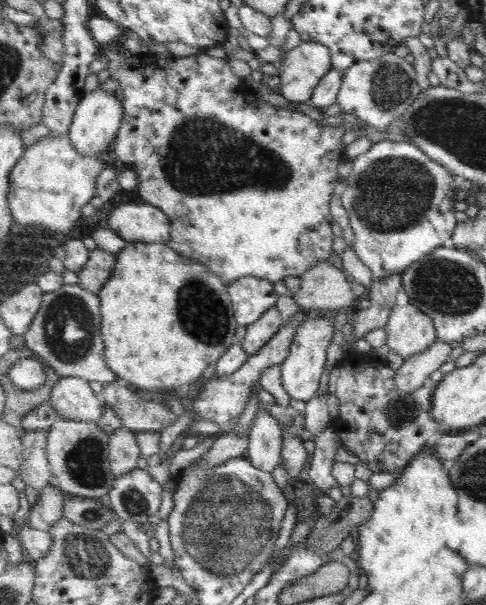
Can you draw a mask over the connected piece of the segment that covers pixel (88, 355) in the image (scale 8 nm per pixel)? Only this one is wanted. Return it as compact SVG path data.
M65 284L63 288L59 288L55 292L47 292L43 296L39 313L31 324L29 331L23 336L24 344L29 350L39 355L46 366L53 367L60 377L76 376L77 378L83 378L85 381L98 382L105 386L107 383L115 383L115 381L121 379L107 364L105 358L106 344L104 343L104 337L100 334L101 326L101 298L96 293L90 292L79 284L72 286Z

